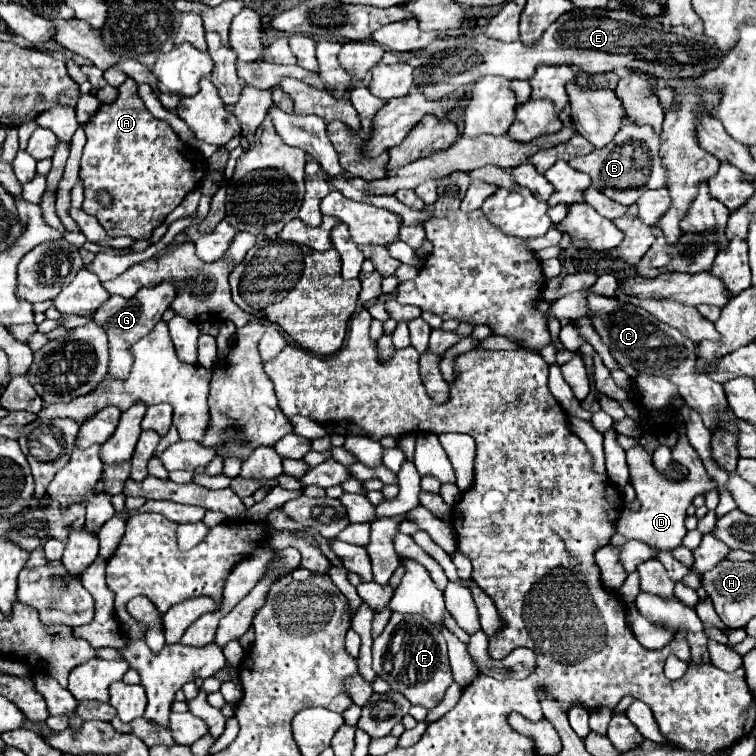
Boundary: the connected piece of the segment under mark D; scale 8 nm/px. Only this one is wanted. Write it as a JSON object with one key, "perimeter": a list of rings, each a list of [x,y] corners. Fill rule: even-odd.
{"perimeter":[[[682,426],[681,430],[680,439],[672,449],[672,455],[675,455],[676,462],[680,462],[682,466],[690,466],[690,474],[688,474],[688,478],[684,478],[680,482],[672,482],[666,486],[664,484],[648,484],[646,450],[642,446],[636,446],[636,448],[626,452],[626,460],[628,460],[628,468],[630,468],[630,480],[632,480],[632,486],[636,490],[636,498],[640,500],[640,510],[638,512],[624,512],[616,522],[616,530],[620,534],[624,534],[626,538],[646,542],[658,550],[674,550],[678,544],[682,544],[682,538],[686,534],[686,526],[684,526],[686,508],[692,504],[692,500],[696,496],[718,490],[718,484],[708,476],[700,456],[690,446],[685,426]],[[664,490],[666,490],[666,494],[664,494]]]}

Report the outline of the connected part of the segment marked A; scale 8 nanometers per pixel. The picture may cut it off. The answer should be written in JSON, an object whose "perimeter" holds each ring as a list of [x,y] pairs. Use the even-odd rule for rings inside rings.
{"perimeter":[[[128,78],[118,90],[120,90],[118,100],[112,102],[112,104],[102,104],[100,110],[94,114],[94,118],[84,126],[84,130],[86,130],[86,146],[84,146],[80,164],[80,178],[82,182],[84,182],[84,212],[96,216],[98,222],[102,224],[102,228],[104,228],[106,232],[110,232],[112,238],[114,238],[114,236],[130,236],[130,238],[134,238],[134,240],[140,240],[140,238],[146,238],[146,240],[148,240],[148,238],[152,236],[152,230],[154,230],[158,224],[164,222],[164,218],[184,200],[184,196],[186,196],[192,188],[196,188],[198,182],[202,182],[202,178],[204,178],[204,174],[206,174],[206,168],[204,168],[204,172],[202,172],[202,154],[200,154],[196,148],[192,148],[192,152],[190,152],[190,148],[174,134],[174,130],[170,128],[170,124],[154,118],[154,116],[146,110],[146,106],[142,104],[142,98],[138,96],[138,86],[136,86],[134,80]],[[100,190],[106,190],[106,192],[110,194],[112,202],[110,202],[108,206],[98,204],[98,192],[100,192]]]}

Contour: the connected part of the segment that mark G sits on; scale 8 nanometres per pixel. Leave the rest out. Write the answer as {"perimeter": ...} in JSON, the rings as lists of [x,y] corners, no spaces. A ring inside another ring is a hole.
{"perimeter":[[[162,282],[154,288],[140,288],[134,298],[122,298],[122,296],[112,296],[96,314],[94,322],[104,328],[108,334],[108,344],[110,344],[110,364],[108,364],[108,376],[114,376],[122,380],[122,376],[128,376],[134,358],[130,356],[130,344],[138,342],[142,336],[146,336],[156,322],[160,322],[164,310],[168,310],[170,300],[176,296],[176,286],[172,282]]]}

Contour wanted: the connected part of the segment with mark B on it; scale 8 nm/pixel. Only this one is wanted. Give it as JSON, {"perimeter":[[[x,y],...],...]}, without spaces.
{"perimeter":[[[624,124],[606,148],[596,148],[586,156],[576,156],[568,164],[580,172],[586,172],[592,178],[592,186],[604,192],[610,200],[630,206],[646,190],[658,190],[666,186],[666,170],[660,164],[658,148],[660,136],[650,126]]]}

